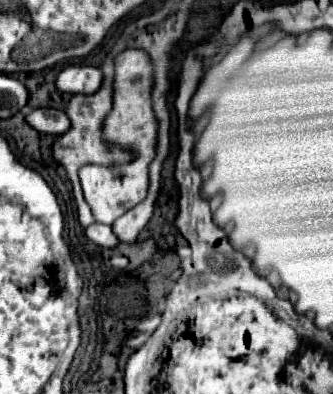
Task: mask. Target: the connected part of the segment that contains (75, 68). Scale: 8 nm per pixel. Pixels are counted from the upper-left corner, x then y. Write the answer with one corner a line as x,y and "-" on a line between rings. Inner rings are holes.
67,65
59,71
55,85
65,93
93,93
101,85
101,71
91,65

